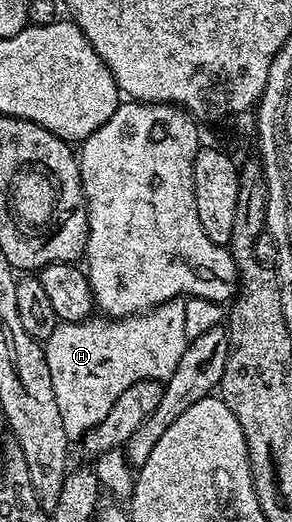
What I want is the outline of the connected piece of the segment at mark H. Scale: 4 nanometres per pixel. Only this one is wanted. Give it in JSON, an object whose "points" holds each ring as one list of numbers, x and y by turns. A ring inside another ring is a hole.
{"points":[[184,298,126,317,92,316,81,323,60,323,44,340,53,393,68,440,77,441,98,426,117,398,139,380,166,382,179,368,188,345]]}

